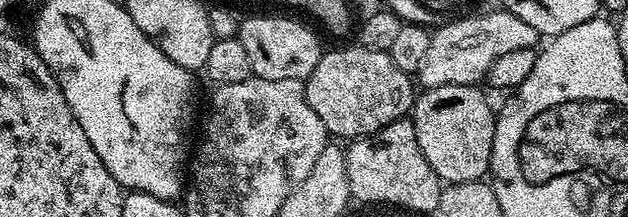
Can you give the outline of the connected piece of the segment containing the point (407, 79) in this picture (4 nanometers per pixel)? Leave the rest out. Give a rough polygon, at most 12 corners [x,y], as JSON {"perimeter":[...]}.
{"perimeter":[[388,51],[324,52],[305,79],[328,135],[408,117],[412,75]]}

